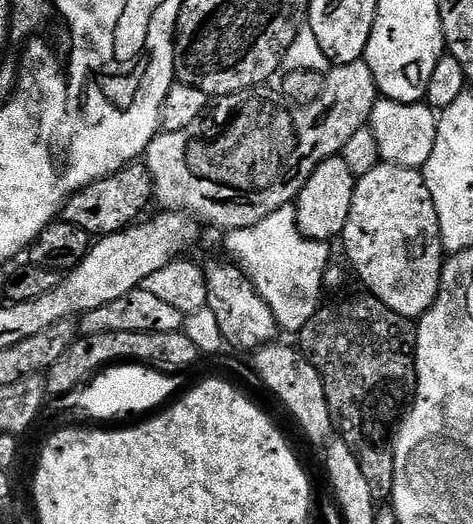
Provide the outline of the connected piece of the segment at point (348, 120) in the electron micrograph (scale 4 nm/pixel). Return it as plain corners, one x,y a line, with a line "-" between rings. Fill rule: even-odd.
365,60
347,65
334,65
330,72
325,74
325,78
324,91
320,91
320,95
312,103
302,107
302,115
300,115
300,121
306,121
304,129
300,133
300,151
310,155
308,171
313,171
324,159
339,156
342,148
348,143
348,139
352,139
352,135
356,135
356,131
363,129
369,122
370,112
374,109
374,104
380,100
378,84
374,82
372,71
366,65

